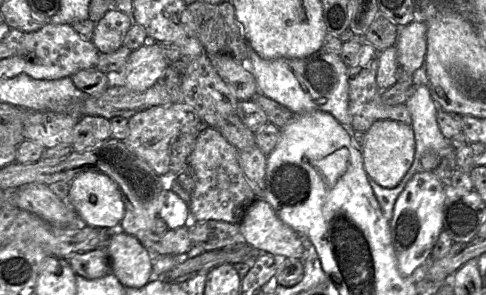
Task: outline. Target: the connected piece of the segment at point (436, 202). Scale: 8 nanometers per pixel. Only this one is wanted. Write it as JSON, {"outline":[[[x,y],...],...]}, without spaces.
{"outline":[[[419,171],[406,184],[394,205],[389,221],[397,267],[404,277],[428,262],[431,251],[443,231],[445,184],[433,171]]]}

